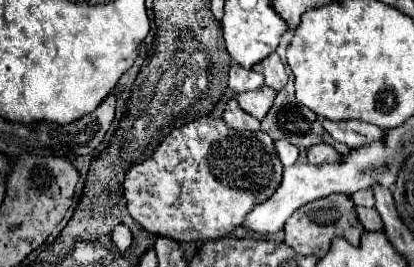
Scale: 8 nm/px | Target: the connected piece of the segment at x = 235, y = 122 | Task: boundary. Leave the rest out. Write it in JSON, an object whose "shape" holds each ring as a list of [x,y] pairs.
{"shape":[[[236,97],[226,101],[224,121],[226,121],[228,127],[232,127],[236,131],[258,131],[260,129],[260,121],[254,119],[252,115],[248,115],[246,111],[242,111],[242,107],[236,101]]]}

